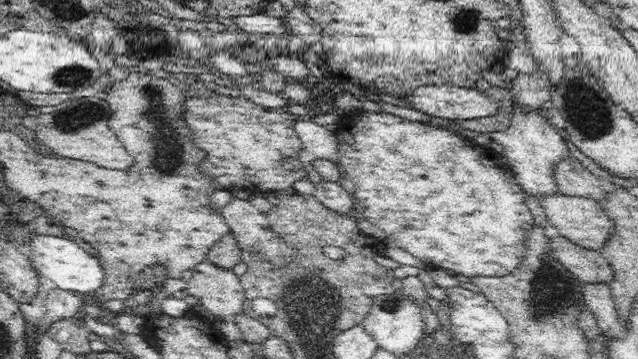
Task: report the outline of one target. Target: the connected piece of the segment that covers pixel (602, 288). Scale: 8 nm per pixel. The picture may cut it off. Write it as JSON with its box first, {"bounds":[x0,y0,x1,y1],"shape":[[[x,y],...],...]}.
{"bounds":[583,282,618,333],"shape":[[[607,282],[583,283],[583,296],[601,332],[605,333],[613,324],[617,324],[618,314]]]}

